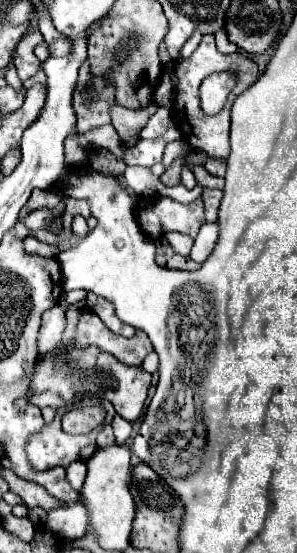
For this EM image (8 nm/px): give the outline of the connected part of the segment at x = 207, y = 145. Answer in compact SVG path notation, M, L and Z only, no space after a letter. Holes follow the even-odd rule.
M205 34L203 40L199 42L197 50L189 56L189 58L177 58L175 60L175 76L177 76L177 86L175 86L175 98L173 98L173 116L175 116L175 122L177 122L177 128L181 132L181 138L195 150L201 150L205 152L209 158L227 158L229 156L229 114L231 114L231 104L233 100L243 94L257 78L259 78L259 72L257 72L257 64L247 58L245 54L221 54L217 48L215 48L215 40L213 40L213 34ZM223 70L231 70L231 72L237 72L239 74L239 80L225 104L225 108L215 114L215 116L207 116L203 110L201 110L201 102L199 102L199 84L205 76L213 74L213 72L223 72Z

